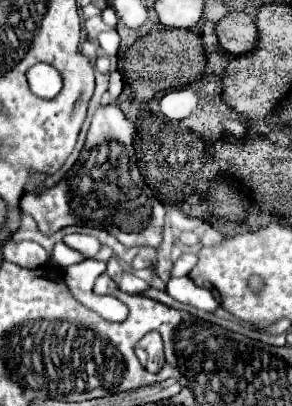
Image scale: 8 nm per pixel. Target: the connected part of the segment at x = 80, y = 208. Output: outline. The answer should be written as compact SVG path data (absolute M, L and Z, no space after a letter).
M114 102L100 106L92 116L86 144L76 164L56 186L46 188L40 194L24 194L20 200L20 210L36 220L44 236L50 236L64 226L80 224L106 230L124 246L158 248L162 242L166 210L142 180L132 142L134 126L122 110Z

